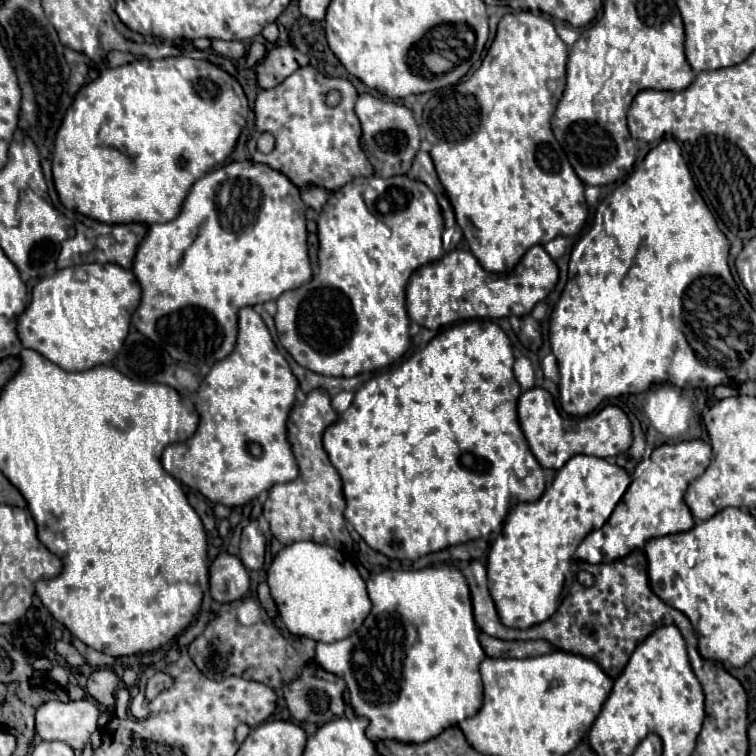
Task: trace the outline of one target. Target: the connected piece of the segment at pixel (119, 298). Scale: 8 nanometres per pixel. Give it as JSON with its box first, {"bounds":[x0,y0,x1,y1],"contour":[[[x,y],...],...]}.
{"bounds":[18,264,140,372],"contour":[[[80,264],[54,272],[42,278],[32,288],[30,306],[18,316],[18,338],[24,348],[40,352],[44,358],[68,372],[90,370],[100,364],[108,364],[120,352],[124,338],[130,328],[130,316],[140,302],[140,284],[131,269],[120,268],[118,264]]]}

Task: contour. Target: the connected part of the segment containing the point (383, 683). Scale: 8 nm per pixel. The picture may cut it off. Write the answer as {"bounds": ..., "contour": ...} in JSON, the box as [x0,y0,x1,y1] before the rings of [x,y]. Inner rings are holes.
{"bounds":[316,566,486,744],"contour":[[[430,566],[430,568],[424,568],[424,570],[384,570],[380,576],[372,576],[368,580],[368,594],[370,596],[386,596],[386,592],[392,592],[394,596],[398,596],[398,604],[372,604],[372,612],[370,616],[364,620],[364,624],[354,632],[350,634],[348,638],[344,640],[338,640],[338,642],[332,642],[332,644],[326,644],[326,642],[318,642],[318,648],[316,648],[316,662],[340,676],[346,680],[346,686],[350,690],[350,704],[354,708],[354,712],[358,716],[364,716],[370,720],[368,728],[366,728],[366,736],[372,740],[372,742],[378,742],[378,740],[400,740],[400,742],[406,742],[406,744],[422,744],[422,742],[428,742],[432,738],[436,738],[444,728],[452,726],[452,724],[460,724],[462,720],[474,716],[478,710],[480,710],[480,704],[482,704],[482,678],[480,678],[480,662],[486,658],[480,642],[478,642],[478,628],[476,628],[476,622],[474,622],[474,614],[472,614],[472,602],[470,602],[470,594],[468,594],[468,582],[460,576],[462,572],[458,572],[456,568],[452,566]],[[376,578],[388,578],[388,584],[382,588],[382,586],[376,586]]]}

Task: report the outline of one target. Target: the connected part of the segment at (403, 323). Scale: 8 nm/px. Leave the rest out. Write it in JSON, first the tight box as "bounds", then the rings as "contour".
{"bounds":[274,176,446,376],"contour":[[[394,176],[394,208],[392,208],[392,214],[388,214],[386,218],[376,218],[368,208],[366,208],[366,202],[362,198],[362,192],[364,192],[364,178],[356,178],[352,182],[348,182],[344,188],[336,190],[330,194],[326,206],[322,208],[319,218],[317,220],[317,237],[319,241],[318,250],[318,274],[314,275],[312,280],[296,290],[288,290],[284,292],[280,298],[278,298],[278,312],[274,316],[274,322],[276,322],[276,330],[278,330],[278,340],[280,344],[288,350],[288,354],[304,368],[312,370],[312,372],[318,372],[318,374],[324,374],[324,376],[358,376],[362,372],[372,372],[372,370],[378,370],[378,368],[386,368],[388,364],[396,362],[410,346],[410,334],[408,334],[408,326],[410,326],[410,318],[406,314],[406,284],[408,284],[408,278],[410,274],[424,266],[424,264],[430,264],[434,260],[440,260],[444,256],[444,248],[442,248],[442,230],[444,230],[444,224],[446,224],[446,212],[440,212],[440,206],[436,202],[436,196],[430,192],[430,188],[424,184],[424,182],[418,182],[418,180],[410,180],[408,176]]]}

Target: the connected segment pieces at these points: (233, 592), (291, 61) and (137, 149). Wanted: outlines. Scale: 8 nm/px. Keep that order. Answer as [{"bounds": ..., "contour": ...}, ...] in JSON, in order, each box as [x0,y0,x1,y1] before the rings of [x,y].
[{"bounds":[210,554,250,602],"contour":[[[220,554],[210,566],[210,594],[216,602],[240,600],[250,586],[248,570],[238,556]]]},{"bounds":[256,44,310,88],"contour":[[[274,44],[256,66],[256,84],[260,88],[274,88],[308,62],[310,58],[292,44]]]},{"bounds":[52,56,248,224],"contour":[[[186,56],[167,57],[162,60],[156,60],[156,64],[162,66],[152,66],[154,62],[150,60],[136,60],[118,68],[106,68],[102,72],[102,76],[98,76],[94,82],[86,84],[80,88],[80,92],[74,96],[72,106],[68,108],[62,126],[56,132],[56,144],[54,144],[54,156],[52,156],[52,174],[54,174],[54,186],[58,190],[60,202],[70,208],[76,210],[88,218],[106,222],[106,224],[126,224],[126,222],[144,222],[144,224],[156,224],[156,222],[168,222],[174,220],[180,212],[180,206],[190,190],[190,186],[204,176],[210,168],[214,168],[216,164],[224,162],[230,152],[234,150],[234,144],[246,124],[246,114],[248,114],[248,100],[246,94],[242,90],[242,86],[238,84],[238,80],[234,76],[228,74],[214,66],[208,60],[196,60]]]}]

